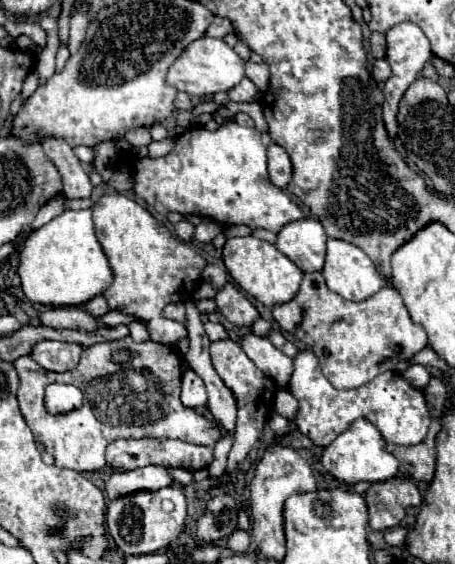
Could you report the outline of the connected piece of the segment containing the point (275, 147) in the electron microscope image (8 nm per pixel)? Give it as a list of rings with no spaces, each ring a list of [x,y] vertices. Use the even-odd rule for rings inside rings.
[[[271,144],[267,148],[267,166],[269,166],[269,180],[279,186],[285,188],[289,178],[291,178],[291,160],[289,154],[279,146],[279,144]]]

